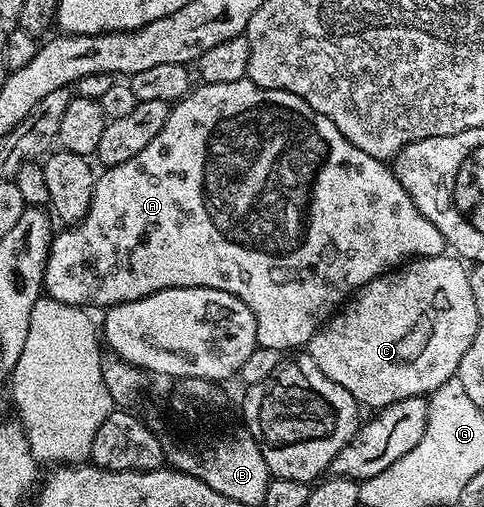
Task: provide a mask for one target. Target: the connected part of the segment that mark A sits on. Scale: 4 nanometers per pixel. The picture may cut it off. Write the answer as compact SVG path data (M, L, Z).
M248 79L237 80L236 82L216 82L215 84L199 83L187 96L177 101L171 107L170 113L168 114L168 122L164 122L164 130L160 130L160 134L156 134L156 138L152 138L152 142L148 142L148 146L144 146L144 150L140 150L140 154L132 154L132 158L128 158L128 162L120 162L120 166L112 166L111 168L105 169L95 179L94 193L92 194L92 202L90 203L88 214L82 219L81 224L75 224L62 231L66 232L59 231L54 239L50 241L50 253L46 259L44 276L42 278L42 287L45 295L51 296L56 302L76 304L79 306L91 306L90 304L95 304L99 310L105 310L112 304L132 302L133 300L139 300L145 296L156 294L160 290L168 290L169 288L211 288L212 290L224 290L228 294L240 298L240 302L244 302L244 306L248 306L248 310L252 310L252 314L256 318L258 347L271 348L280 353L285 353L287 351L286 348L298 350L301 349L298 348L301 344L302 347L309 345L311 338L314 337L314 333L326 323L327 319L333 316L341 305L345 304L358 289L362 288L368 282L372 282L376 277L382 276L384 273L415 258L441 256L448 248L446 239L440 234L440 230L436 230L436 226L432 222L428 222L428 218L424 218L424 214L420 214L420 210L412 202L408 190L404 190L402 183L394 176L393 167L389 163L372 158L372 154L364 154L364 150L352 146L352 142L348 142L348 138L344 138L344 134L340 134L340 130L336 130L336 126L328 118L324 118L324 114L312 110L312 106L308 106L308 102L304 102L296 94L285 92L284 90L276 90L275 88L261 88Z

